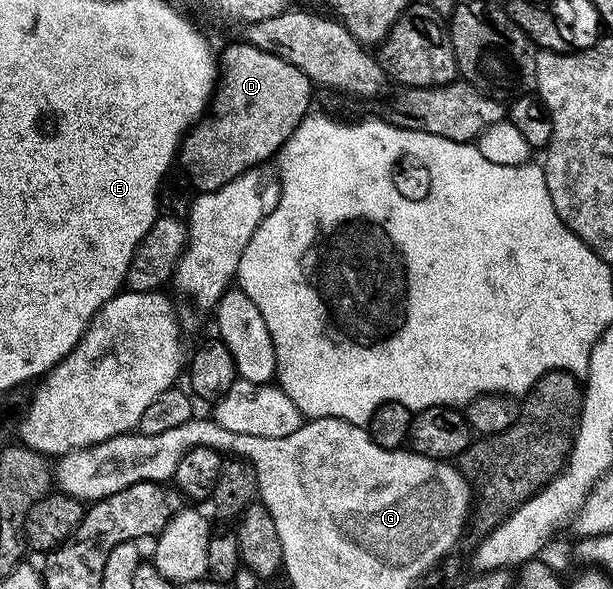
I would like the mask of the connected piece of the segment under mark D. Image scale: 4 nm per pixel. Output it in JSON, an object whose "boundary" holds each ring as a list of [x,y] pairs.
{"boundary":[[[242,42],[243,44],[231,44],[224,52],[221,52],[221,71],[217,83],[223,87],[221,92],[214,92],[211,98],[211,103],[208,104],[206,112],[187,129],[179,146],[177,153],[177,164],[183,167],[185,175],[191,179],[190,187],[199,192],[212,192],[221,186],[225,186],[229,182],[233,182],[233,178],[237,178],[241,174],[248,172],[250,168],[257,168],[268,163],[267,159],[274,157],[276,153],[283,147],[283,143],[291,137],[293,130],[297,130],[297,126],[306,118],[308,112],[312,111],[313,104],[311,104],[311,91],[313,85],[308,76],[301,70],[297,70],[297,66],[293,66],[289,62],[285,62],[285,58],[281,58],[277,54],[273,54],[269,50],[261,50],[257,46],[253,46],[249,42]]]}

